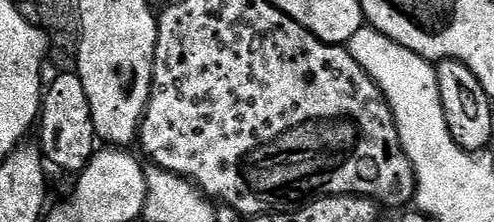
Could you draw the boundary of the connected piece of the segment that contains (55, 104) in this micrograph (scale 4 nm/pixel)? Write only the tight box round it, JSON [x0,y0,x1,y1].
[40,73,96,173]

